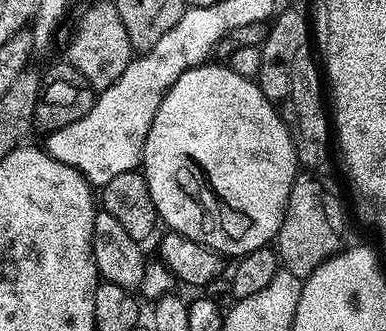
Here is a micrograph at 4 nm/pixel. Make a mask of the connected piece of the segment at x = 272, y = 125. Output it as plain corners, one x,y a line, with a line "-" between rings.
205,62
196,68
186,70
174,86
162,98
162,106
158,106
158,114
154,114
154,122
150,122
150,134
146,134
142,171
146,178
146,186
150,186
150,198
156,207
156,215
161,221
168,223
167,227
173,232
182,234
207,248
213,248
228,258
247,256
248,253
271,245
280,233
284,221
284,211
290,198
290,190
298,175
298,161
296,159
296,145
293,133
280,115
277,105
272,104
262,94
256,80
241,78
234,74
227,66
220,62

